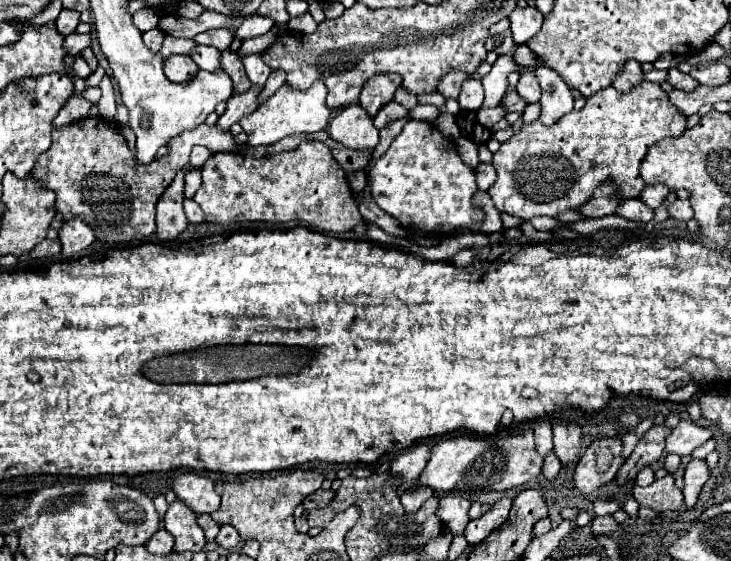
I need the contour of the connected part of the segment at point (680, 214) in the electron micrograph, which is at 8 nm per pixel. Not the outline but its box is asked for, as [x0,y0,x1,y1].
[670,204,694,222]

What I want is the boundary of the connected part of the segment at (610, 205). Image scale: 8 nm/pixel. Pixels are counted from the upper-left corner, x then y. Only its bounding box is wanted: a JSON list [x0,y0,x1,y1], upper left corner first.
[580,182,620,218]

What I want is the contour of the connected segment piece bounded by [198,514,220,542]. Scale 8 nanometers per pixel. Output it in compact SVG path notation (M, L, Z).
M202 514L202 516L198 516L198 524L202 526L202 530L206 532L206 540L208 542L214 542L214 538L216 538L216 534L218 534L218 530L220 530L220 526L208 516L208 514Z

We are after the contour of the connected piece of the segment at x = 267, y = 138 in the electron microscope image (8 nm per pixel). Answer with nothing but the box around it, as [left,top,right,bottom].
[240,80,330,146]

